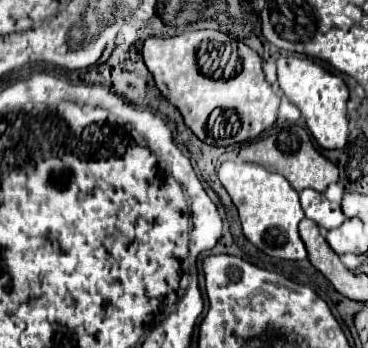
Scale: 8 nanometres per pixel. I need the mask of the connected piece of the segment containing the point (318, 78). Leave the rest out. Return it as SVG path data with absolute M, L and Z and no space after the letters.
M279 58L277 76L283 94L301 110L313 138L321 148L335 150L347 144L347 100L349 90L341 76L325 70L309 58Z

